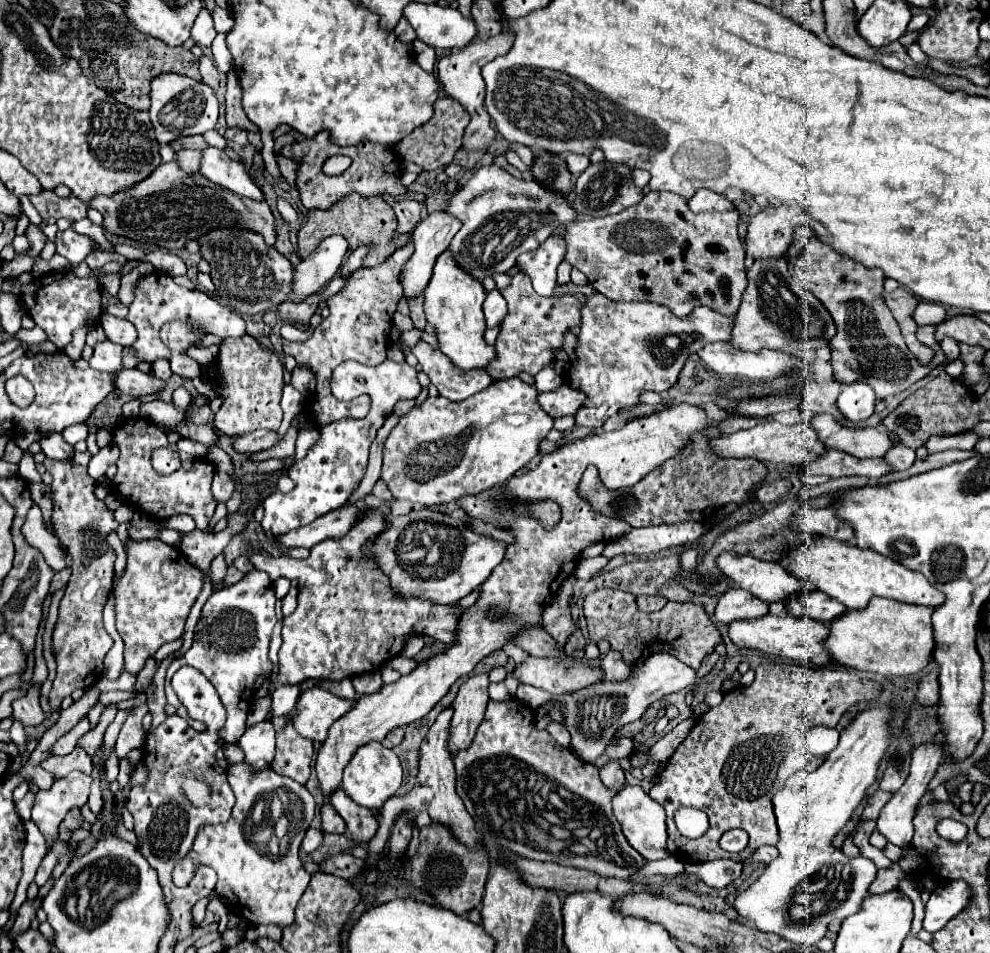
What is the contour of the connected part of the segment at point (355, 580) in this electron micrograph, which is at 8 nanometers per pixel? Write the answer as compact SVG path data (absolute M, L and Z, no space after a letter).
M369 511L367 517L363 517L345 537L323 541L311 549L309 559L293 559L293 557L273 557L267 559L253 551L251 541L243 541L243 549L249 555L249 561L255 569L261 569L269 573L271 579L287 577L299 581L299 603L297 609L283 619L283 645L279 649L279 673L271 679L271 689L275 685L299 685L305 679L329 679L329 681L341 681L359 673L377 671L381 669L383 661L395 657L401 653L405 637L411 633L427 635L433 639L439 639L441 643L449 645L453 641L455 625L459 615L463 613L455 605L437 605L425 599L399 599L383 573L379 573L377 565L373 561L365 561L361 557L361 545L369 541L371 537L379 535L379 531L385 527L385 519L381 511Z

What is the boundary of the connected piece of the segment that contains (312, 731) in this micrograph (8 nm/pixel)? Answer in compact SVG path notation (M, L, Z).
M311 687L303 691L297 699L293 727L301 737L307 737L311 741L325 741L329 727L343 713L347 713L351 705L351 699L341 699L321 687Z

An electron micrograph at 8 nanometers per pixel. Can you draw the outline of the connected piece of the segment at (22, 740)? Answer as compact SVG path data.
M14 720L9 733L11 741L19 747L20 755L22 755L26 749L26 734L24 726L19 721Z

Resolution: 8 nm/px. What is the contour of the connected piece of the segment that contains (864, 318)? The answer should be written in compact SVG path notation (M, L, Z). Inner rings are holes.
M811 237L805 249L799 253L793 269L793 279L809 289L833 315L833 321L837 325L837 335L831 339L831 365L833 365L833 377L845 385L851 385L855 381L867 381L871 389L875 391L877 399L893 397L925 375L929 375L935 367L945 363L945 353L939 347L935 339L935 327L927 325L923 327L923 343L929 345L935 351L935 359L927 365L919 365L911 351L907 349L903 335L897 327L897 321L893 319L891 311L883 303L883 271L881 269L867 269L849 257L833 251L829 245L821 243L819 239Z

